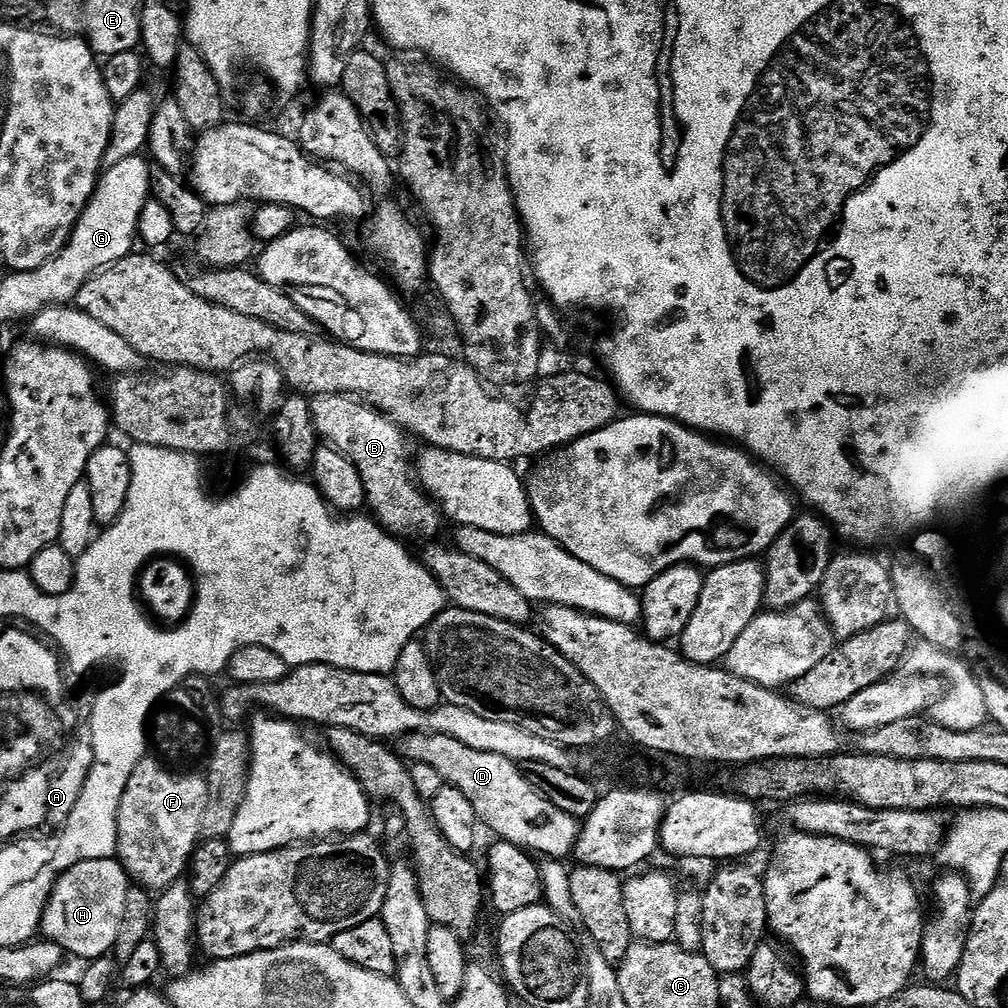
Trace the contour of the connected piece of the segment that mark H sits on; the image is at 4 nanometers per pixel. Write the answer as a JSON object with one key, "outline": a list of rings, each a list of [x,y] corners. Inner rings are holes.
{"outline":[[[119,859],[87,860],[60,873],[44,908],[40,932],[43,939],[63,948],[69,957],[91,962],[109,955],[115,949],[122,914],[126,910],[126,894],[130,887],[128,871]]]}

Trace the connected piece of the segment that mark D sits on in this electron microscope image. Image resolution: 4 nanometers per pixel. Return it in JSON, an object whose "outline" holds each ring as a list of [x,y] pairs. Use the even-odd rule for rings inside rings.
{"outline":[[[411,732],[399,744],[399,755],[405,761],[434,766],[445,785],[462,790],[462,794],[470,798],[470,806],[474,806],[477,821],[483,827],[485,824],[490,831],[497,832],[501,841],[517,844],[529,854],[550,860],[563,861],[575,853],[576,839],[580,833],[578,820],[548,801],[529,782],[516,761],[498,754],[470,750],[454,738],[433,732]]]}

